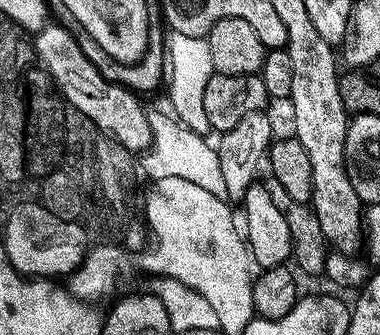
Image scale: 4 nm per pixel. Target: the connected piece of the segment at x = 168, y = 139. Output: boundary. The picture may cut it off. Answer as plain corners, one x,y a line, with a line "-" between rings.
170,112
167,113
151,113
147,117
147,125
151,128
151,146
143,157
143,169
146,175
153,181
173,177
187,179
197,187
209,191
217,199
228,202
231,197
226,190
225,179
222,178
220,157
216,146
212,142
210,145
204,134
194,133
176,120

